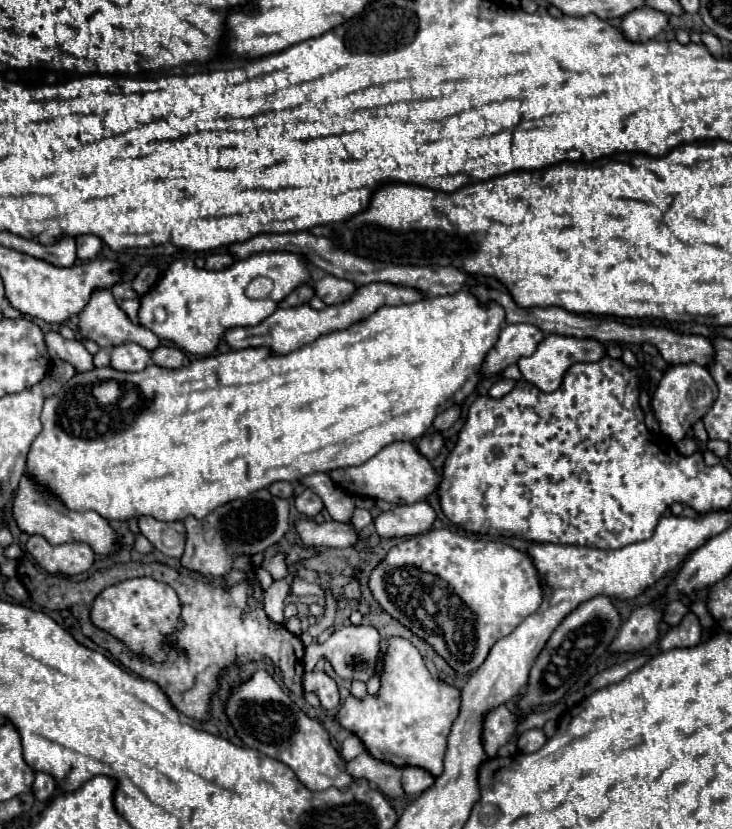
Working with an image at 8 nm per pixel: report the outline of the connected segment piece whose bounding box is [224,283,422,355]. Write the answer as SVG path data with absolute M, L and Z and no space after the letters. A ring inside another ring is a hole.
M370 283L370 285L362 285L358 287L358 291L354 293L354 297L342 305L332 305L326 307L322 311L312 309L310 305L300 305L294 309L276 309L268 319L264 319L262 323L258 323L256 327L234 327L226 331L226 341L232 349L244 349L240 347L240 331L248 331L250 335L258 335L258 337L270 337L268 347L272 347L274 353L290 353L302 345L312 343L314 339L318 339L320 335L332 333L332 331L340 331L340 329L348 329L350 325L364 321L366 317L370 317L374 311L378 311L382 305L400 305L400 303L414 303L422 299L422 291L412 289L412 287L402 287L402 285L390 285L390 283Z

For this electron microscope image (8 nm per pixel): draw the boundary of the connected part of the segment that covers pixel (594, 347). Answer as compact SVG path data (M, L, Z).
M550 333L538 343L536 351L530 357L522 357L518 361L518 367L522 371L522 377L528 383L536 385L544 393L552 393L554 389L558 389L558 385L562 385L562 377L566 375L566 369L570 369L570 365L594 363L594 361L600 361L604 355L606 355L606 345L598 339L588 339L588 337L578 339L578 337L566 337L566 335Z

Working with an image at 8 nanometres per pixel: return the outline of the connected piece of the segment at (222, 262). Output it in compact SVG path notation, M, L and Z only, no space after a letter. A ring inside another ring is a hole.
M214 253L214 255L210 255L210 257L206 259L206 269L218 271L218 269L230 267L232 263L234 263L234 257L232 257L232 255L228 255L228 253Z

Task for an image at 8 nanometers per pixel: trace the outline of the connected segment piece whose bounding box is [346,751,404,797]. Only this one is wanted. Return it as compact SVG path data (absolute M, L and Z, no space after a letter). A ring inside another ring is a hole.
M366 751L362 755L358 755L356 759L348 761L346 771L356 779L370 781L370 785L378 787L388 797L402 797L404 795L402 785L400 785L402 769L388 765L388 763L382 763Z

